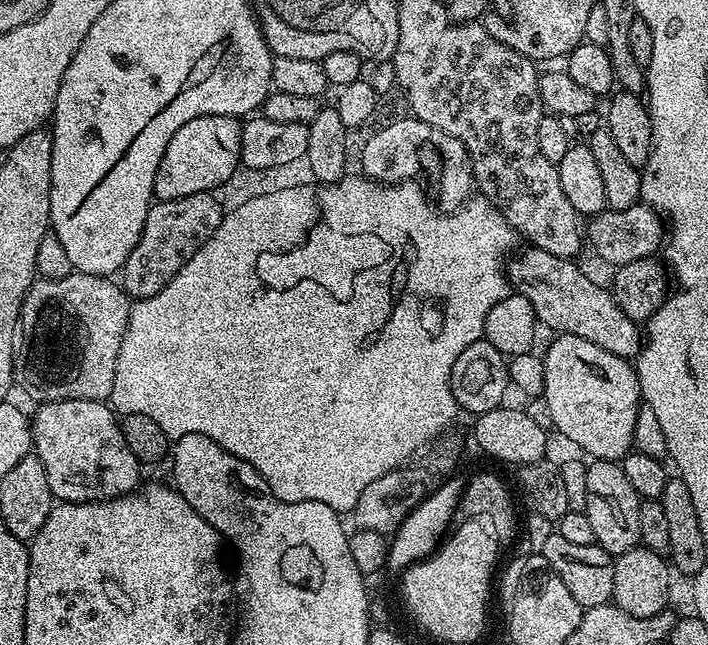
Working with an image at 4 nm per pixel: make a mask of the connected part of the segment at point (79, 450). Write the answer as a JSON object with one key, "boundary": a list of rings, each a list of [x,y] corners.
{"boundary":[[[59,400],[49,404],[41,403],[37,408],[40,409],[36,413],[33,411],[30,416],[32,422],[32,446],[34,455],[40,459],[42,466],[46,466],[46,482],[50,482],[50,490],[57,501],[65,504],[85,504],[91,500],[112,500],[116,496],[125,496],[127,492],[134,492],[141,487],[141,461],[137,460],[134,454],[130,454],[130,446],[126,446],[126,438],[122,438],[122,430],[120,429],[120,420],[117,413],[107,403],[99,400]]]}

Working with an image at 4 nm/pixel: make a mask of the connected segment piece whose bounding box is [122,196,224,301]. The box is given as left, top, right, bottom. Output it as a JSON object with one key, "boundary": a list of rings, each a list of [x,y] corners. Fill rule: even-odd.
{"boundary":[[[187,196],[178,204],[174,200],[161,200],[145,211],[142,234],[134,247],[129,248],[122,266],[122,287],[133,301],[158,294],[158,290],[162,290],[162,286],[166,286],[166,282],[170,282],[170,278],[182,270],[185,262],[212,237],[214,230],[218,230],[223,222],[224,212],[214,201],[208,200],[197,208],[192,204],[195,204],[193,197]],[[176,208],[180,208],[180,216],[176,216]]]}

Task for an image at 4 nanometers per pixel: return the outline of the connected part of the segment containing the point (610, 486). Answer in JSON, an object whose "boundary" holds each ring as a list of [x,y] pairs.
{"boundary":[[[592,460],[586,470],[586,506],[584,513],[590,518],[594,538],[602,550],[614,558],[626,554],[640,544],[638,510],[640,496],[626,479],[623,463],[615,460]]]}

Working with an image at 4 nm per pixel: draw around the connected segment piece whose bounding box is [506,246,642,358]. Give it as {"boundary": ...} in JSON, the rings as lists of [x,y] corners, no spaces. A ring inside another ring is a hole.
{"boundary":[[[524,246],[524,249],[522,248],[507,261],[506,275],[511,287],[529,300],[534,308],[537,321],[543,327],[545,324],[546,327],[553,328],[553,333],[556,334],[586,338],[586,342],[594,342],[594,346],[602,346],[602,350],[610,350],[610,354],[614,354],[615,356],[635,358],[640,355],[640,349],[642,347],[641,325],[623,313],[622,307],[615,301],[611,291],[605,285],[603,288],[602,285],[595,284],[576,265],[577,261],[575,259],[567,260],[566,258],[558,258],[541,248],[531,246]]]}

